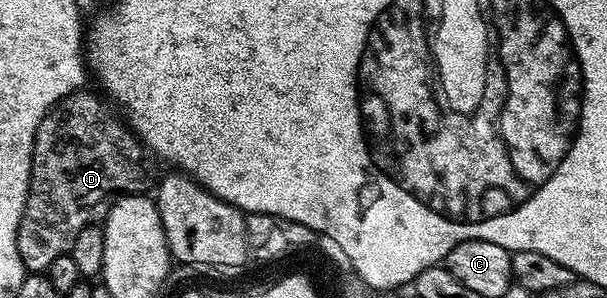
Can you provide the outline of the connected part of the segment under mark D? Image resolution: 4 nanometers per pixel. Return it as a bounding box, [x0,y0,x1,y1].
[17,90,154,273]

